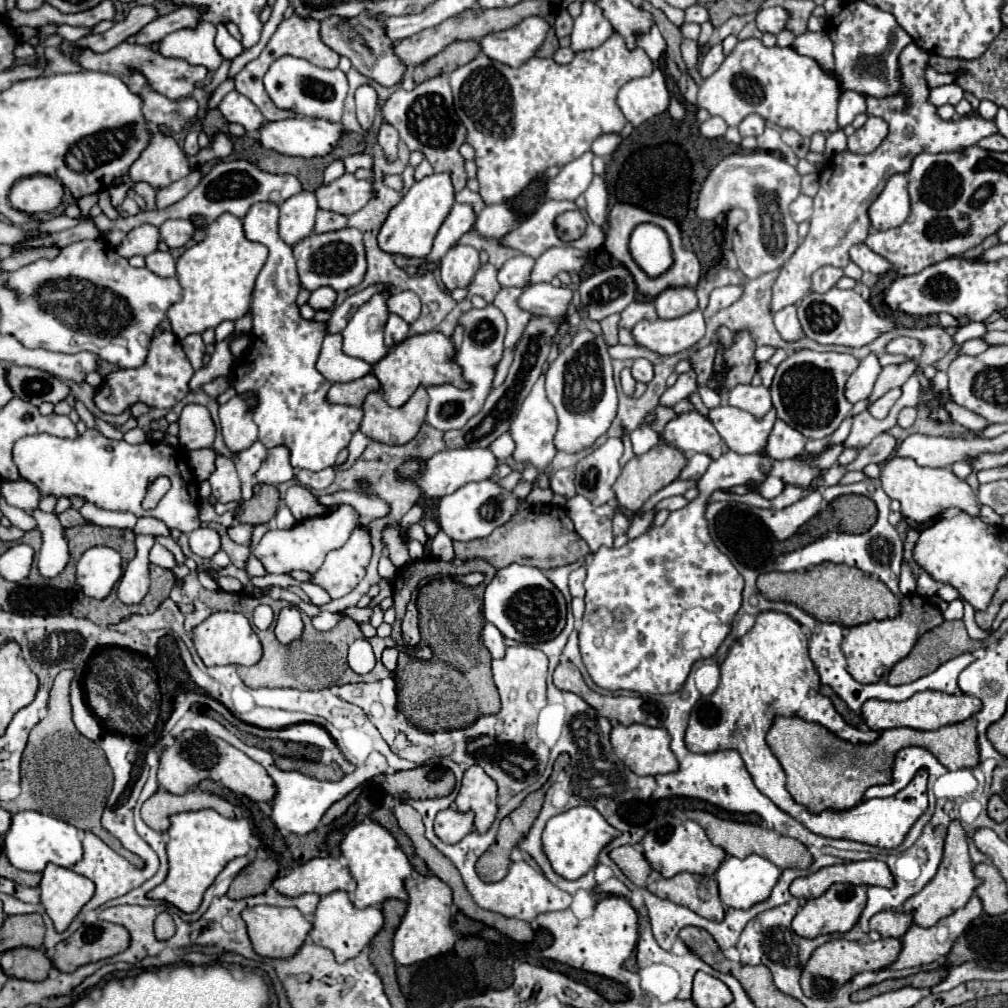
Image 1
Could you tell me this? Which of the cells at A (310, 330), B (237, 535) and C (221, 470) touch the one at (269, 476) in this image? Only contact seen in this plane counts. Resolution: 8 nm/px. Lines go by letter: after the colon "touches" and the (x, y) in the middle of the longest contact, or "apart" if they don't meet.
A: touches (286, 450)
B: apart
C: apart

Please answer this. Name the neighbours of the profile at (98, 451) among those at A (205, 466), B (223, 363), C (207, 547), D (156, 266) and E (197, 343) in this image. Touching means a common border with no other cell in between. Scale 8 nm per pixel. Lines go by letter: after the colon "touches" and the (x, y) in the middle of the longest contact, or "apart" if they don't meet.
A: touches (190, 469)
B: apart
C: touches (194, 529)
D: apart
E: apart

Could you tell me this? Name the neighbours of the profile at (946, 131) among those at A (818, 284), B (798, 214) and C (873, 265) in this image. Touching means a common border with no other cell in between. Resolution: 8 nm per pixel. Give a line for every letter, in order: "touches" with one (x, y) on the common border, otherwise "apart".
A: touches (821, 267)
B: touches (812, 209)
C: touches (853, 246)

